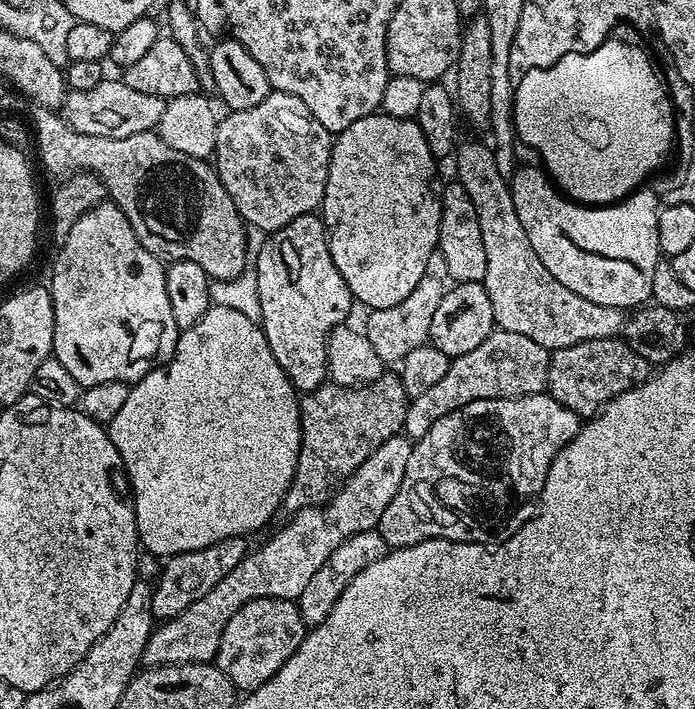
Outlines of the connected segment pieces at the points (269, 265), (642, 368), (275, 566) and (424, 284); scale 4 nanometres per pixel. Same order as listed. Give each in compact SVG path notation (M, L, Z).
M316 214L299 216L294 218L294 222L271 233L260 251L255 253L254 271L258 282L258 302L262 302L262 318L258 323L264 329L266 342L270 350L274 350L278 366L282 366L297 393L313 392L329 379L328 335L345 323L353 302L342 274L338 274L338 266L334 266L334 258L330 258L328 230L323 219Z
M594 338L590 342L578 342L574 346L555 349L549 358L546 391L562 406L574 410L581 418L591 418L608 401L618 398L626 390L646 382L650 365L623 338Z
M401 434L392 436L354 474L344 481L328 503L319 508L303 508L291 517L289 524L284 524L260 549L244 556L210 594L198 598L182 614L157 623L146 642L143 663L148 666L157 664L211 664L218 654L218 642L222 642L222 630L226 630L226 622L242 610L246 602L254 598L282 598L299 601L302 590L310 583L315 574L338 550L346 538L359 532L371 532L379 525L386 506L390 506L390 498L398 494L398 486L402 486L402 478L406 478L406 462L410 462L413 441Z
M435 274L424 276L422 282L414 286L413 292L403 302L398 302L398 306L371 309L364 337L368 339L370 346L374 346L378 358L382 358L386 366L399 365L406 354L410 354L410 350L429 343L430 321L438 311L438 305L442 303L446 291L445 281L441 280Z

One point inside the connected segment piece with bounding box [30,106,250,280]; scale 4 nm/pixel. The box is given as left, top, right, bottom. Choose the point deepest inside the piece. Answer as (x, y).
(176, 205)

